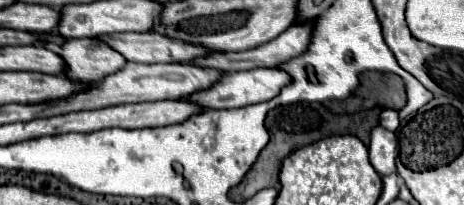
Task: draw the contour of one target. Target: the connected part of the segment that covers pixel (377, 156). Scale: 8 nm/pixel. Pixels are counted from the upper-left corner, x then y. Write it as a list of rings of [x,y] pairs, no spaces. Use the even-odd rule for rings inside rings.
[[[377,125],[371,131],[371,143],[369,143],[371,165],[381,177],[391,175],[395,173],[395,157],[397,157],[397,135]]]

